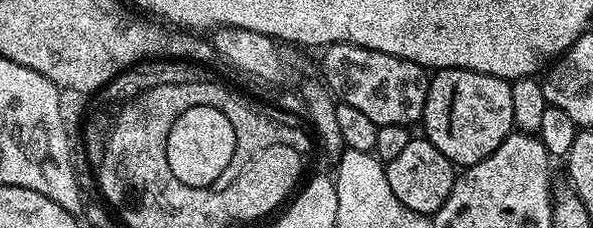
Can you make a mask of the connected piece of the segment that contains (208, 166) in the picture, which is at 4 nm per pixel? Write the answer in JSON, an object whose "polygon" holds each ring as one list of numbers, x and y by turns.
{"polygon":[[194,106,179,114,179,118,171,126,171,134,167,134,168,165,179,181,192,188,204,188,220,181,223,170,227,170,231,162,231,154,235,154,235,130,227,115,221,114,212,106]]}

